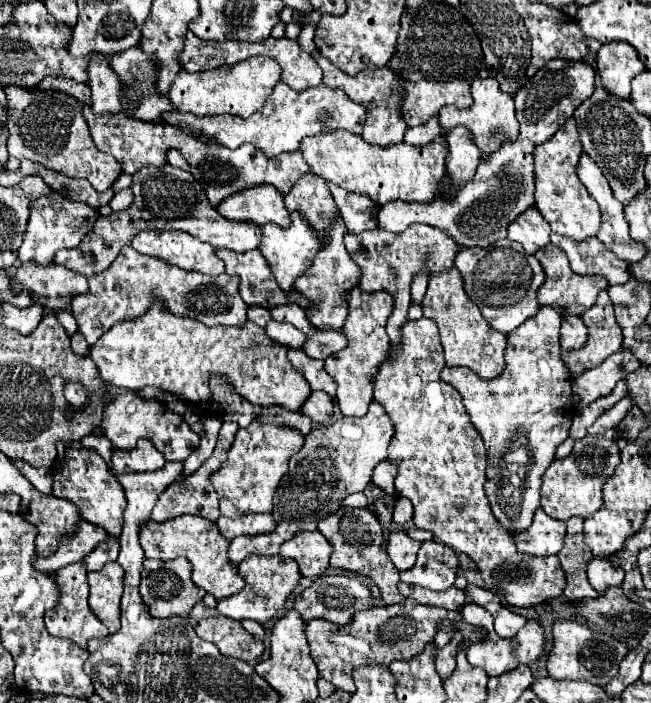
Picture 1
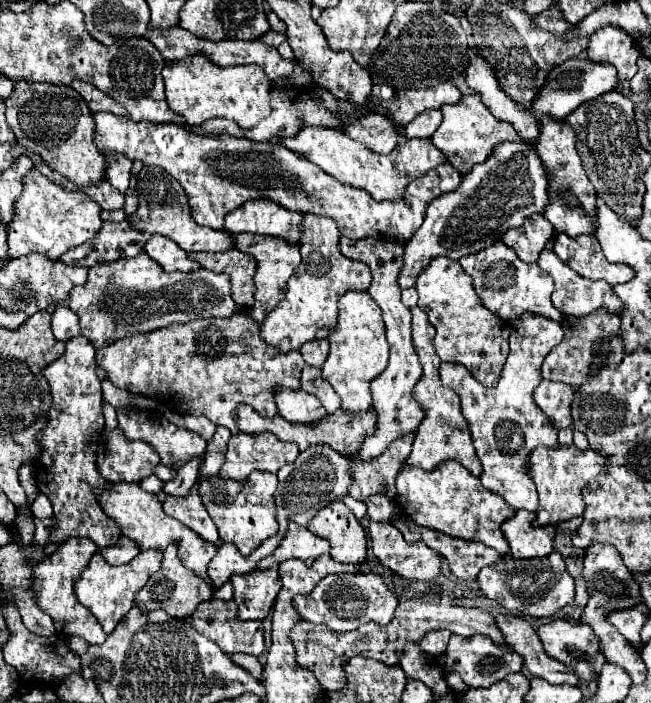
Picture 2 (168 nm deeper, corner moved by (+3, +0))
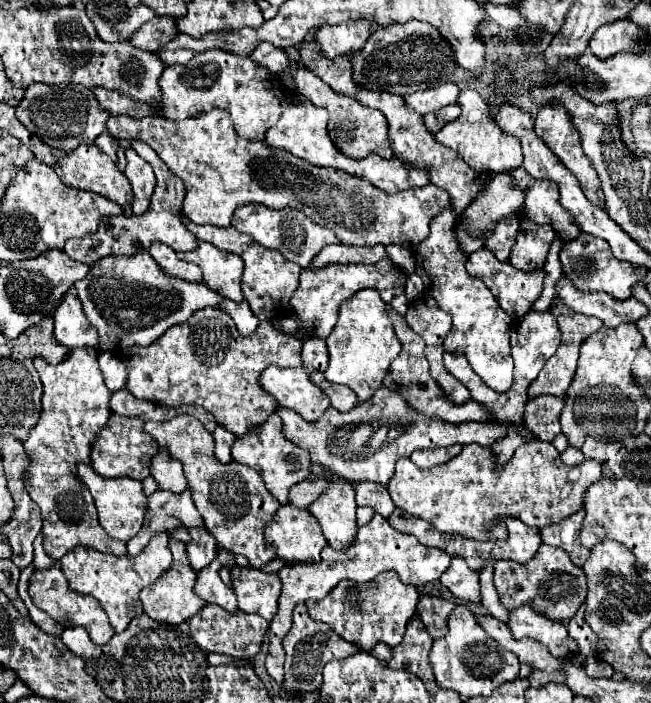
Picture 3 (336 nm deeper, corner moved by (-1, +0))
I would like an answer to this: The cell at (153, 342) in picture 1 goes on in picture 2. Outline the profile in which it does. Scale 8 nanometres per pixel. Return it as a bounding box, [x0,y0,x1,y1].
[97,312,305,434]

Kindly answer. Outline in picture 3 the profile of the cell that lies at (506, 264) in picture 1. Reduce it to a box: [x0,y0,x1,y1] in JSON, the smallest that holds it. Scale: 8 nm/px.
[465,248,547,320]

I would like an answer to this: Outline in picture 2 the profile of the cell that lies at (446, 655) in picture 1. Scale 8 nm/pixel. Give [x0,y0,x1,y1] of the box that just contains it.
[421,630,451,656]

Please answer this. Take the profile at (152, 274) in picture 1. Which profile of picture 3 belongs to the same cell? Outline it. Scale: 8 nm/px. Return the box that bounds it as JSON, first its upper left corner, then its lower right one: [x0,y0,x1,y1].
[75,252,225,352]

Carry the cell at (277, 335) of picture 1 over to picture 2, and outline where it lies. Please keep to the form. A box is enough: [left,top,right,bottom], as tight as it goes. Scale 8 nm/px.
[261,214,371,350]

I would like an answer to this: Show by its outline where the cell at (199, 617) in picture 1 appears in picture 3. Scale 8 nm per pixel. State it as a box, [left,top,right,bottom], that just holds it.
[187,604,267,658]

